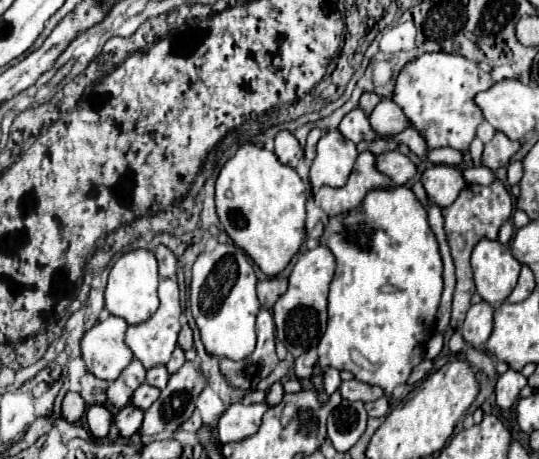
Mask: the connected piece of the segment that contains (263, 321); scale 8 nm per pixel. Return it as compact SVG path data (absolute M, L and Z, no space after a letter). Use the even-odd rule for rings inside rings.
M261 308L257 314L257 348L251 356L247 356L241 362L235 362L231 358L221 358L221 372L225 374L227 382L231 386L237 386L241 390L253 390L259 380L263 380L275 366L277 366L277 354L275 354L275 326L271 312L267 308Z

